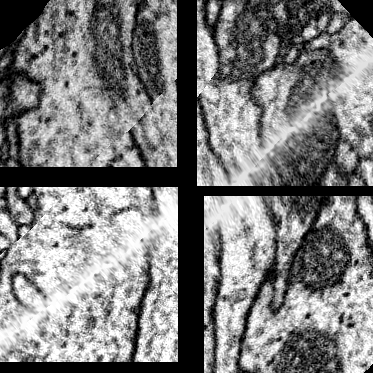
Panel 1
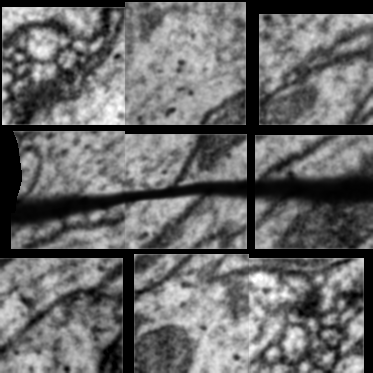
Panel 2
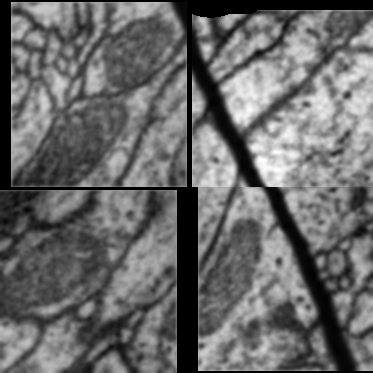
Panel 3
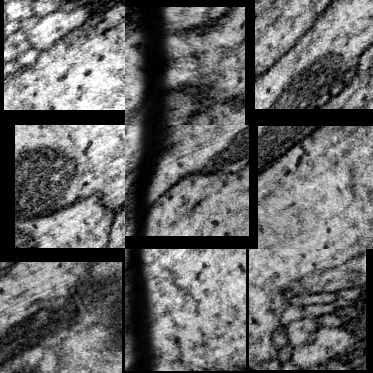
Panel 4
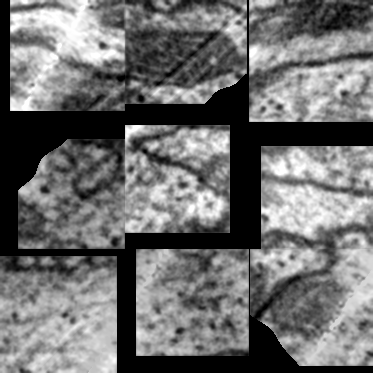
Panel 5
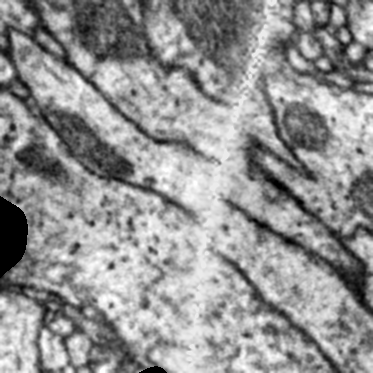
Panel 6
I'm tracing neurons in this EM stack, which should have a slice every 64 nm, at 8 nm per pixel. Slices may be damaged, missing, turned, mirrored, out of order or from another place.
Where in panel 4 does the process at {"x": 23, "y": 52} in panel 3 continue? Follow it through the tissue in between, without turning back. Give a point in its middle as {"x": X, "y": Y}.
{"x": 19, "y": 10}

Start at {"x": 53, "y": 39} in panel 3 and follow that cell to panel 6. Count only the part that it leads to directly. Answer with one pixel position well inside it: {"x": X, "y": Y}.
{"x": 354, "y": 53}

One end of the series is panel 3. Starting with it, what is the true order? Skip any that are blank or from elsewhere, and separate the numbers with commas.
3, 1, 6, 2, 5, 4

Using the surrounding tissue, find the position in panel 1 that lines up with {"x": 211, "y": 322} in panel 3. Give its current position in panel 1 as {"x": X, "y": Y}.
{"x": 97, "y": 23}

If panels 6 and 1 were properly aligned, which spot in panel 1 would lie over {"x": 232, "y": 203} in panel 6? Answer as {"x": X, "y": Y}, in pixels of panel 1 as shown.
{"x": 217, "y": 272}

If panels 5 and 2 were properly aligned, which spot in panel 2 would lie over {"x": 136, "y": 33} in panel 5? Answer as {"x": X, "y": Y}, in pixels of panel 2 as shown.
{"x": 315, "y": 217}

